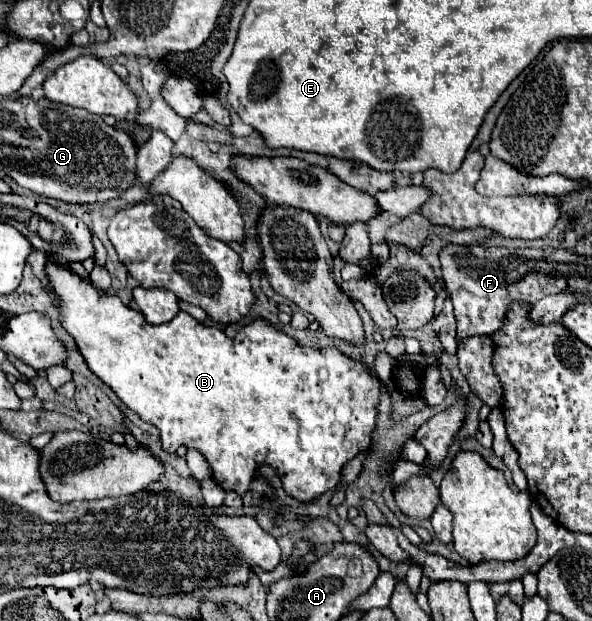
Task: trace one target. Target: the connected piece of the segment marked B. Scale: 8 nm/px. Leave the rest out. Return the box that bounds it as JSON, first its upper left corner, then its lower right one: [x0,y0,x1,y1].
[46,260,378,502]

